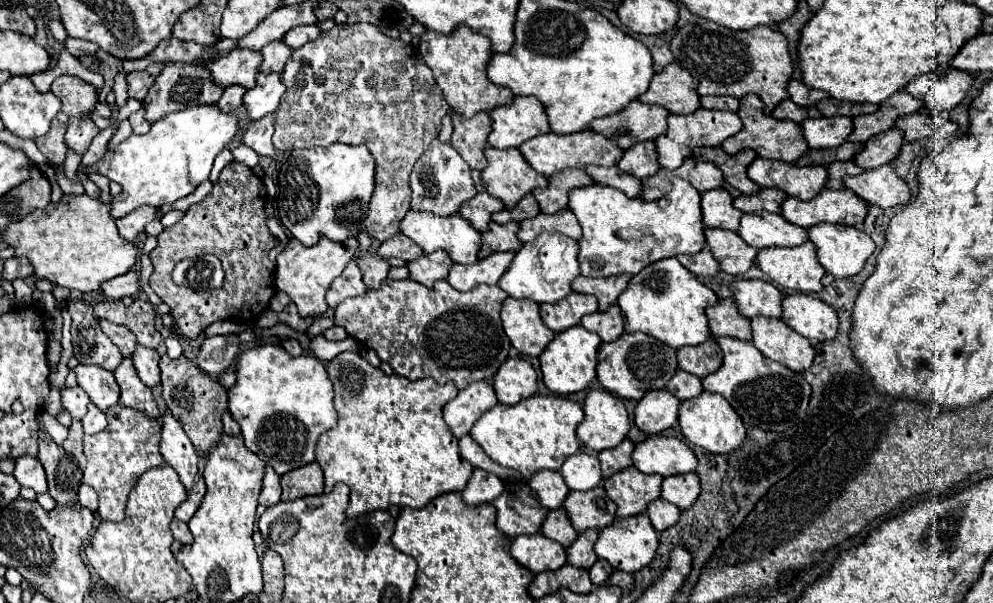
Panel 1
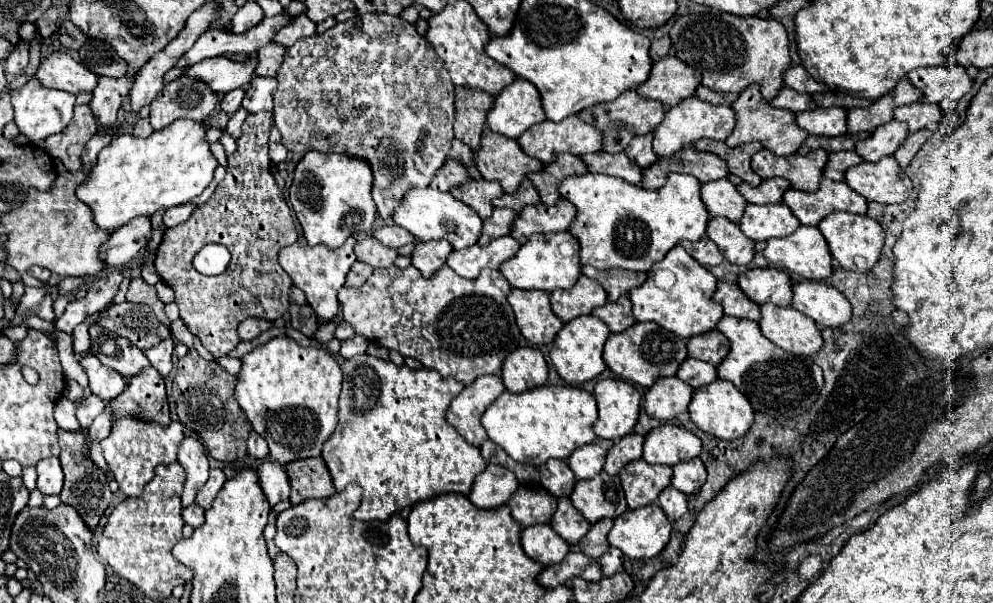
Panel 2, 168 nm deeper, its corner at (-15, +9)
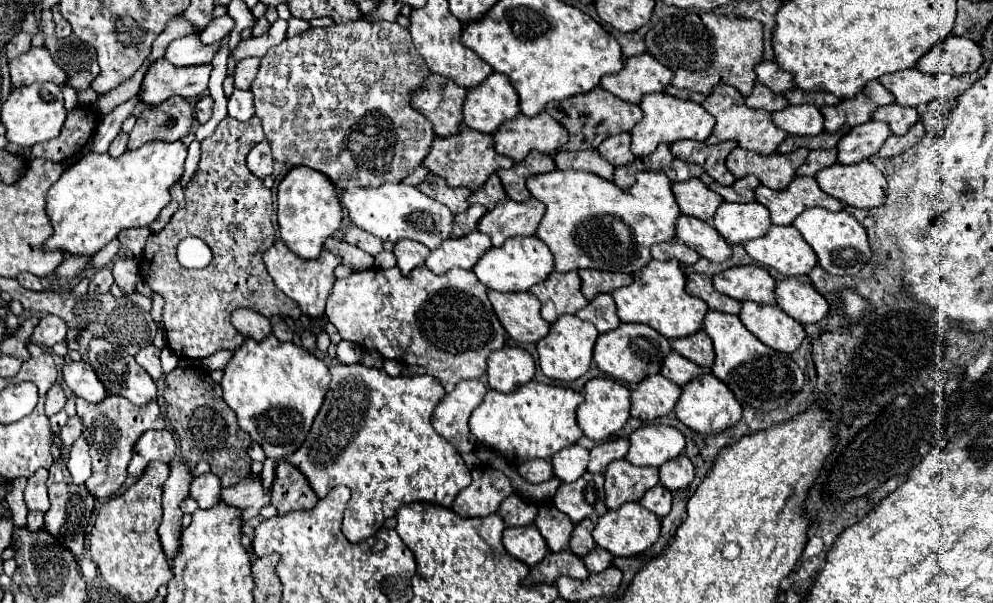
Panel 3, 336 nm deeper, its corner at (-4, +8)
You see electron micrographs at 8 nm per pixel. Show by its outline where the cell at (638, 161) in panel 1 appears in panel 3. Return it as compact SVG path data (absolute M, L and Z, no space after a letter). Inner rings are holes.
M618 133L618 135L604 139L598 147L598 153L616 167L632 163L634 155L630 151L630 133Z

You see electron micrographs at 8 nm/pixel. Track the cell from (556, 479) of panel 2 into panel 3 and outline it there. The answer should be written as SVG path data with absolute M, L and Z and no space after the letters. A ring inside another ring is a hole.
M532 459L532 461L526 461L522 465L518 465L518 473L530 481L530 483L544 483L548 479L554 477L552 473L552 465L550 461L546 459Z

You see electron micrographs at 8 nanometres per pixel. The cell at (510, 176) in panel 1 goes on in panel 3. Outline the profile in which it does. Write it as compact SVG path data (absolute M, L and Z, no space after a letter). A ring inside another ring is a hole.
M462 123L458 135L452 135L452 137L434 137L432 147L430 147L428 155L424 157L422 165L430 173L440 175L450 187L466 187L466 189L474 191L476 187L484 185L484 179L488 179L490 173L494 173L498 169L508 169L508 167L514 165L514 161L510 157L504 157L504 155L494 151L492 135L468 129Z

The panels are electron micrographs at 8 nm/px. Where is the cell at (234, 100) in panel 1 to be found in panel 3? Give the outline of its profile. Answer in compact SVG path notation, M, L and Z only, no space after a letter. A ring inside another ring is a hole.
M204 95L198 103L196 103L196 107L194 107L194 115L196 115L196 119L198 119L198 123L206 123L208 119L210 119L210 115L212 115L212 97L210 95Z

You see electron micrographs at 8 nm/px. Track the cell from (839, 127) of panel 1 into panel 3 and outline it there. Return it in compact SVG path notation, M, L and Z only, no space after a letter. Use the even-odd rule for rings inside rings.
M788 105L772 113L772 123L788 135L818 135L824 131L824 117L816 105Z

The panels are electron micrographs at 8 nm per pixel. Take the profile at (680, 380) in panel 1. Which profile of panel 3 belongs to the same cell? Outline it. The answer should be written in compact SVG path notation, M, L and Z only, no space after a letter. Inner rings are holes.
M672 351L672 353L664 359L660 373L662 373L666 379L674 381L676 385L684 387L686 383L690 383L692 379L696 379L698 375L702 375L704 369L702 369L702 367L696 367L696 363L684 359L684 357L678 355L676 351Z

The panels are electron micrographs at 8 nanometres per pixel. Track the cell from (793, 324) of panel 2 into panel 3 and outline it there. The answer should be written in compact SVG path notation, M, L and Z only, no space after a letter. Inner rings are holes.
M744 301L738 317L750 333L780 353L796 351L806 337L804 327L776 305L756 305L752 301Z

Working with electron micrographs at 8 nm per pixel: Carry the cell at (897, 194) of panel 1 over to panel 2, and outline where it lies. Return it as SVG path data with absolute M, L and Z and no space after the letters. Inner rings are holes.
M885 156L875 164L863 162L859 166L853 166L851 170L847 170L845 174L845 182L859 192L861 196L865 196L871 202L881 202L881 204L901 204L907 200L909 192L911 192L911 180L901 172L901 166L897 164L897 160L893 156Z

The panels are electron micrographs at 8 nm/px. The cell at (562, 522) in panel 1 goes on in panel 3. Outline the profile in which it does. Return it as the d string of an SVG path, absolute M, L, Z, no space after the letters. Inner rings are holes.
M542 503L538 509L538 517L534 521L542 537L546 539L546 545L550 551L562 551L570 543L570 533L574 525L570 523L568 515L556 511L552 503Z

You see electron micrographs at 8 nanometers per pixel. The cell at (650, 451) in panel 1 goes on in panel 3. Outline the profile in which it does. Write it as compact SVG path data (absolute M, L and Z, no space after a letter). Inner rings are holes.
M644 425L630 435L626 459L632 465L660 467L684 451L684 435L670 425Z

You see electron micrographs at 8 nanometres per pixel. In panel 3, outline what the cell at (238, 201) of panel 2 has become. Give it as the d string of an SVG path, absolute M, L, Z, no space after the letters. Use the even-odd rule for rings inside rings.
M256 115L246 123L240 123L232 117L222 119L216 131L202 141L202 159L198 163L198 171L184 187L184 207L180 207L172 215L170 223L160 233L152 233L148 237L148 243L140 257L140 275L150 285L150 289L154 293L160 293L166 301L164 307L166 341L170 341L168 345L178 357L204 359L220 349L236 351L242 345L244 335L230 325L230 315L238 307L252 307L264 317L272 317L272 315L284 315L294 319L300 317L298 305L274 285L262 261L264 251L274 245L272 193L246 167L248 151L262 139L264 139L264 131ZM184 237L198 237L212 249L212 261L204 269L184 269L178 263L176 245Z

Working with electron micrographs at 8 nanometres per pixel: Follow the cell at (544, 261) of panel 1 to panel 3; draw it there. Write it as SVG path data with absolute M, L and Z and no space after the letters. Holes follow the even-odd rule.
M512 237L508 239L502 247L492 247L488 249L472 267L476 277L494 291L528 291L532 285L540 283L554 271L554 259L548 247L540 243L536 237Z

